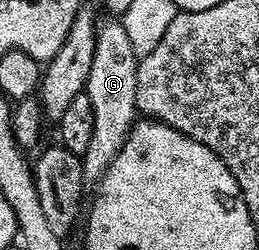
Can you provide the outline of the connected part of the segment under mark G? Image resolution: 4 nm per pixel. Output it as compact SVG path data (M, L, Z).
M116 18L108 19L112 20L101 21L97 25L94 57L85 88L94 111L93 135L90 137L89 149L81 157L83 176L85 181L90 184L97 183L109 168L110 162L125 144L125 139L138 114L136 98L139 59L134 54L122 22Z

